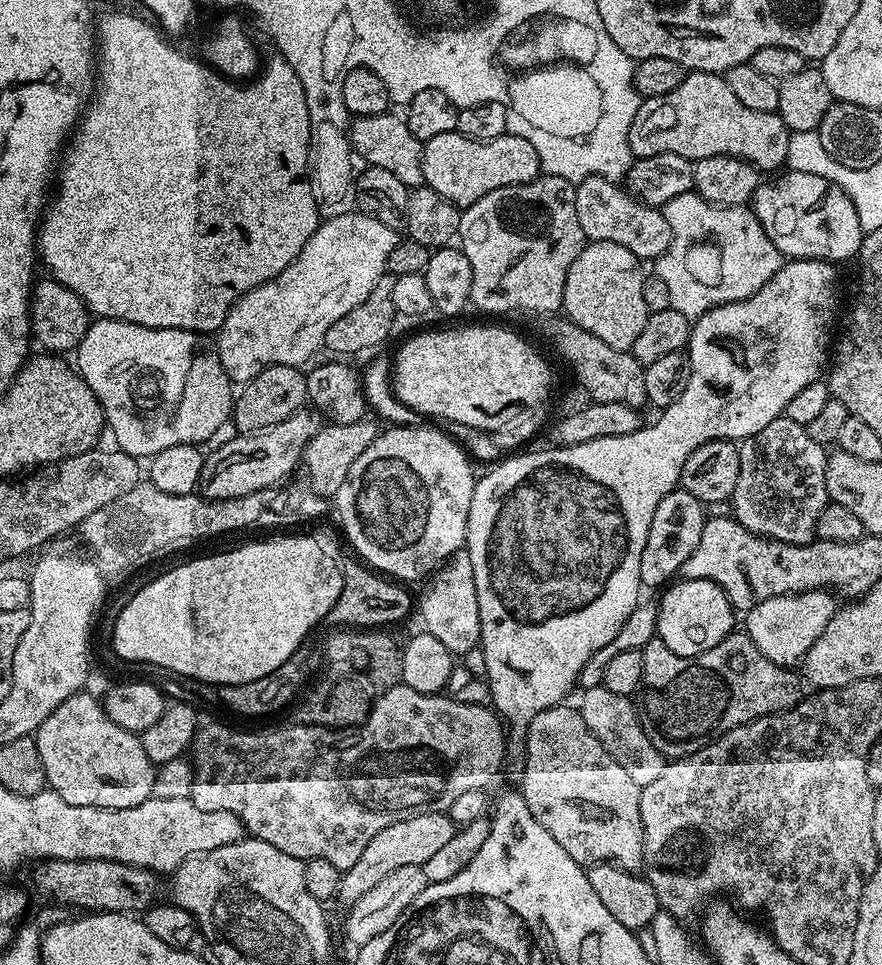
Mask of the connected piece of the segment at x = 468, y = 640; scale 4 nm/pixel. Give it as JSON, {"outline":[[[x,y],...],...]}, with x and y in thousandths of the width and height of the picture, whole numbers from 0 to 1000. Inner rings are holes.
{"outline":[[[529,567],[519,569],[510,579],[505,580],[481,607],[476,622],[474,618],[474,634],[476,630],[476,638],[481,641],[480,654],[492,657],[492,661],[497,661],[497,665],[501,665],[514,681],[522,682],[534,672],[539,673],[544,665],[544,637],[537,607],[537,587],[533,587]]]}

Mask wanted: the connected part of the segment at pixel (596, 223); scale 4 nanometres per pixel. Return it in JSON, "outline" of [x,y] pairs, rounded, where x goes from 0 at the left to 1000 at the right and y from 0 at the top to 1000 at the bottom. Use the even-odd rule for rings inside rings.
{"outline":[[[666,182],[663,187],[656,188],[653,191],[651,213],[655,218],[655,234],[660,234],[668,250],[701,251],[701,255],[710,255],[710,259],[714,259],[714,263],[719,263],[727,272],[747,269],[751,263],[755,263],[762,250],[760,230],[755,230],[747,215],[718,206],[700,188],[688,187],[685,182]]]}

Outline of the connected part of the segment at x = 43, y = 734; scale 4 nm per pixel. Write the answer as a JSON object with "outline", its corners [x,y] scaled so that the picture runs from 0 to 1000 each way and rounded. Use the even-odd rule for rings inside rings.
{"outline":[[[92,715],[84,718],[52,748],[39,760],[43,773],[43,781],[48,781],[48,794],[52,798],[53,816],[65,821],[79,835],[107,835],[108,837],[146,837],[173,828],[172,816],[177,796],[166,785],[166,777],[161,777],[161,769],[155,760],[134,752],[118,739],[117,728]]]}

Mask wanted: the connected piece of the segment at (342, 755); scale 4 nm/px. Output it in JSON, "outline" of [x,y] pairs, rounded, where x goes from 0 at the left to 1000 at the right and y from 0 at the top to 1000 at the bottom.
{"outline":[[[456,707],[450,709],[448,713],[438,713],[434,718],[425,725],[422,737],[417,742],[412,743],[412,749],[400,754],[382,756],[380,754],[363,754],[361,751],[345,751],[334,748],[327,748],[323,754],[295,754],[291,759],[271,759],[268,754],[257,754],[254,750],[236,750],[223,758],[221,765],[218,767],[215,776],[215,787],[218,789],[218,797],[220,798],[220,815],[218,816],[218,824],[215,826],[220,835],[224,835],[224,839],[249,839],[256,844],[265,844],[277,854],[278,863],[282,867],[296,870],[297,873],[306,873],[306,877],[315,877],[315,881],[320,881],[320,885],[329,885],[339,891],[355,891],[356,889],[370,889],[370,893],[375,893],[378,897],[383,897],[387,902],[401,897],[401,893],[406,893],[406,889],[410,889],[410,881],[415,881],[415,876],[418,875],[420,868],[424,868],[424,864],[430,864],[431,861],[438,860],[438,856],[447,856],[447,852],[456,852],[466,846],[474,844],[483,844],[484,841],[507,841],[512,831],[518,830],[518,826],[523,826],[531,819],[552,818],[552,812],[561,806],[567,800],[567,795],[573,795],[574,783],[571,788],[571,758],[573,751],[569,749],[568,743],[563,741],[557,733],[548,734],[544,730],[525,730],[525,724],[514,723],[508,719],[491,719],[489,717],[475,717],[468,713],[463,713]]]}

